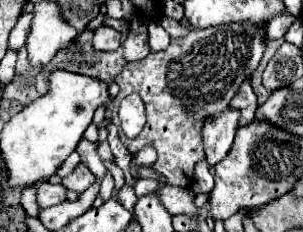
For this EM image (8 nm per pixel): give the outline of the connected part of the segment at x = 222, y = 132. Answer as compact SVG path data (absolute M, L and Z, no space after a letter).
M227 106L213 120L205 120L201 134L203 134L203 146L205 146L209 166L215 166L219 160L227 156L227 152L231 150L237 126L239 126L239 110L233 106Z

